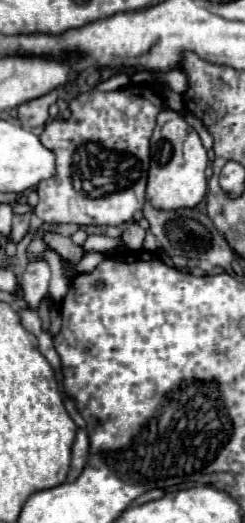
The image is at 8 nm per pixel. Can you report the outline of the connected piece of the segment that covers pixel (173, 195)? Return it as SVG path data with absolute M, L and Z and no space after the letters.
M161 112L151 138L151 168L147 198L155 208L195 208L207 194L207 152L199 134L177 112Z

